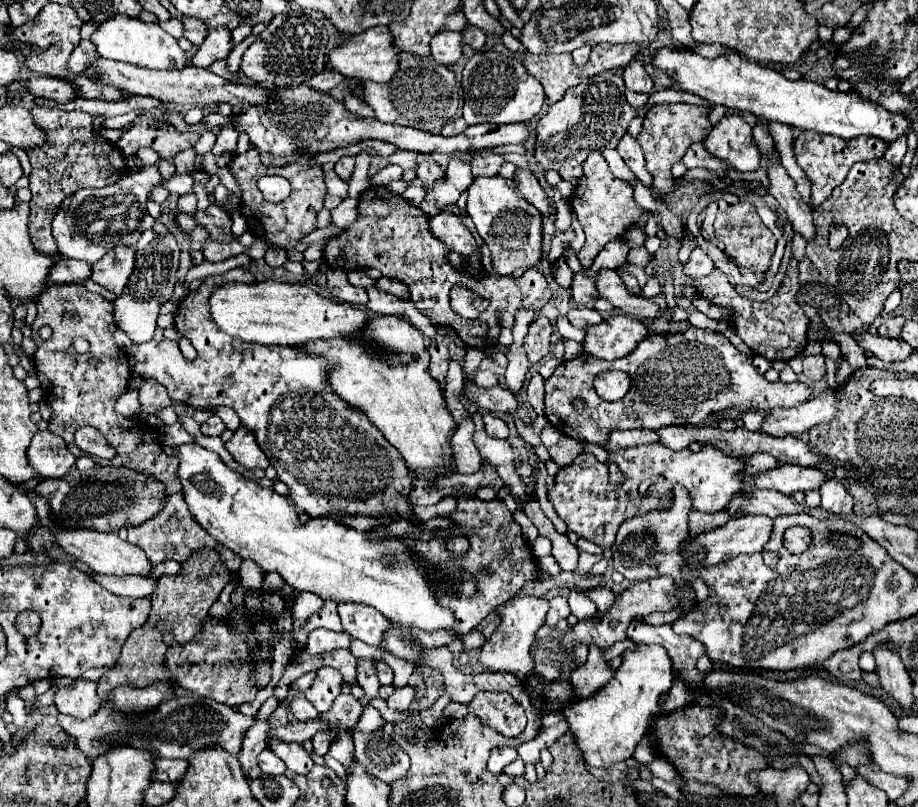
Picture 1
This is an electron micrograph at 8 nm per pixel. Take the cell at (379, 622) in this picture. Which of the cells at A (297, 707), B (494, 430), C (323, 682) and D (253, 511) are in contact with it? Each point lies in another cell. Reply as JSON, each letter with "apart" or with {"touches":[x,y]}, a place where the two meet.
{"A":"apart","B":"apart","C":"apart","D":{"touches":[368,605]}}

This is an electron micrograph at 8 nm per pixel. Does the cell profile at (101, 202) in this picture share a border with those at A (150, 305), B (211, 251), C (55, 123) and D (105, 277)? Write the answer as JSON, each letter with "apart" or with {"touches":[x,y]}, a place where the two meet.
{"A":{"touches":[142,233]},"B":"apart","C":{"touches":[70,195]},"D":{"touches":[110,248]}}

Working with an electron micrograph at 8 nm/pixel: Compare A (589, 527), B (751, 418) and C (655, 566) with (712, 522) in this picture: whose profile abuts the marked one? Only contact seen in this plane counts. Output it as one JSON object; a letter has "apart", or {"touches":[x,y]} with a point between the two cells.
{"A":{"touches":[706,512]},"B":"apart","C":{"touches":[687,524]}}

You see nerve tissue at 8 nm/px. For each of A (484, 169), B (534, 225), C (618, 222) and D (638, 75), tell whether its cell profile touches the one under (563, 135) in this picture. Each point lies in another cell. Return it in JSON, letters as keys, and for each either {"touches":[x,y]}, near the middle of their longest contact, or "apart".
{"A":"apart","B":"apart","C":{"touches":[589,155]},"D":{"touches":[623,82]}}

